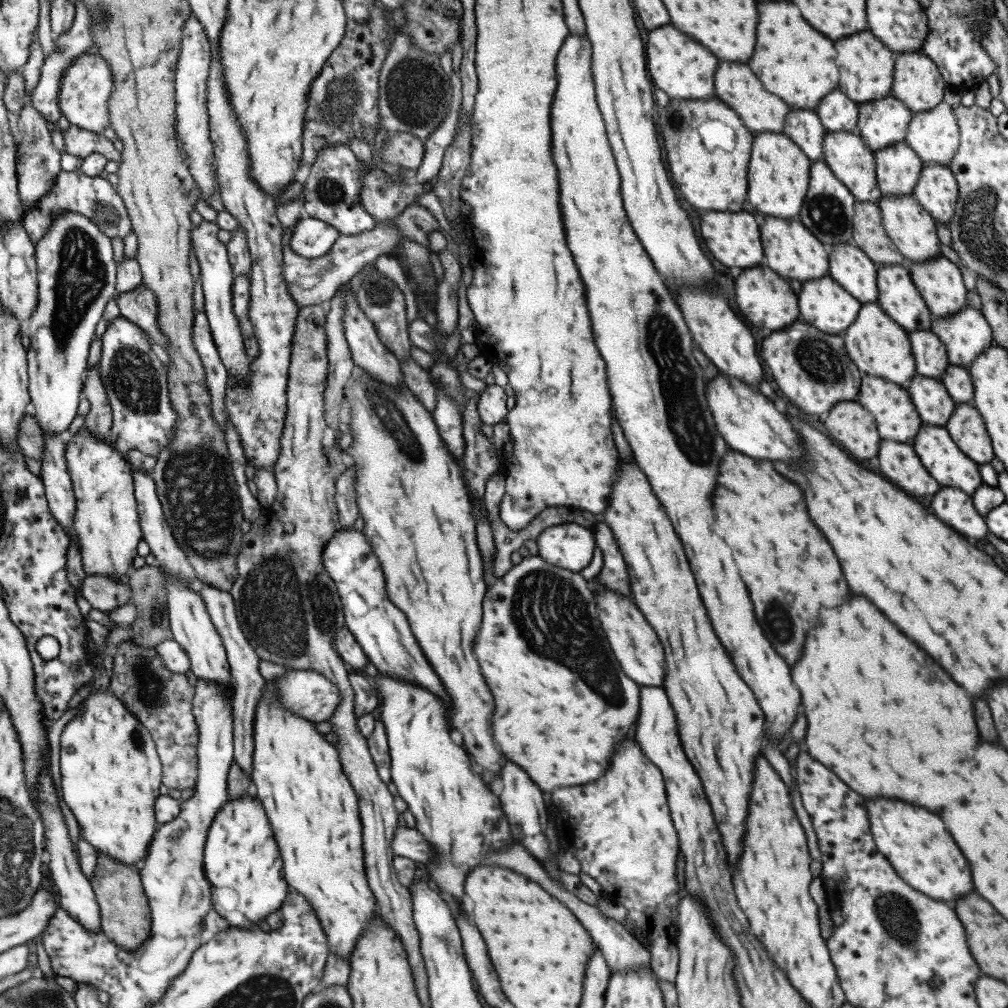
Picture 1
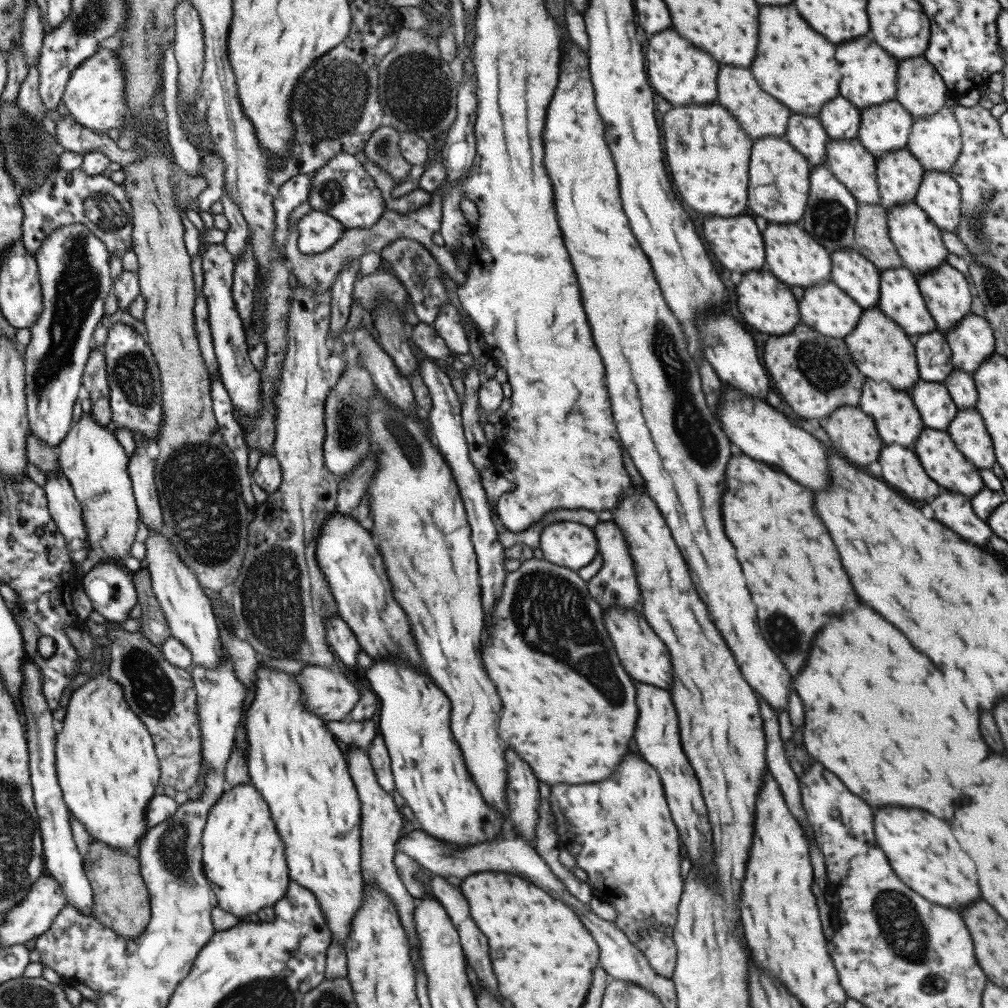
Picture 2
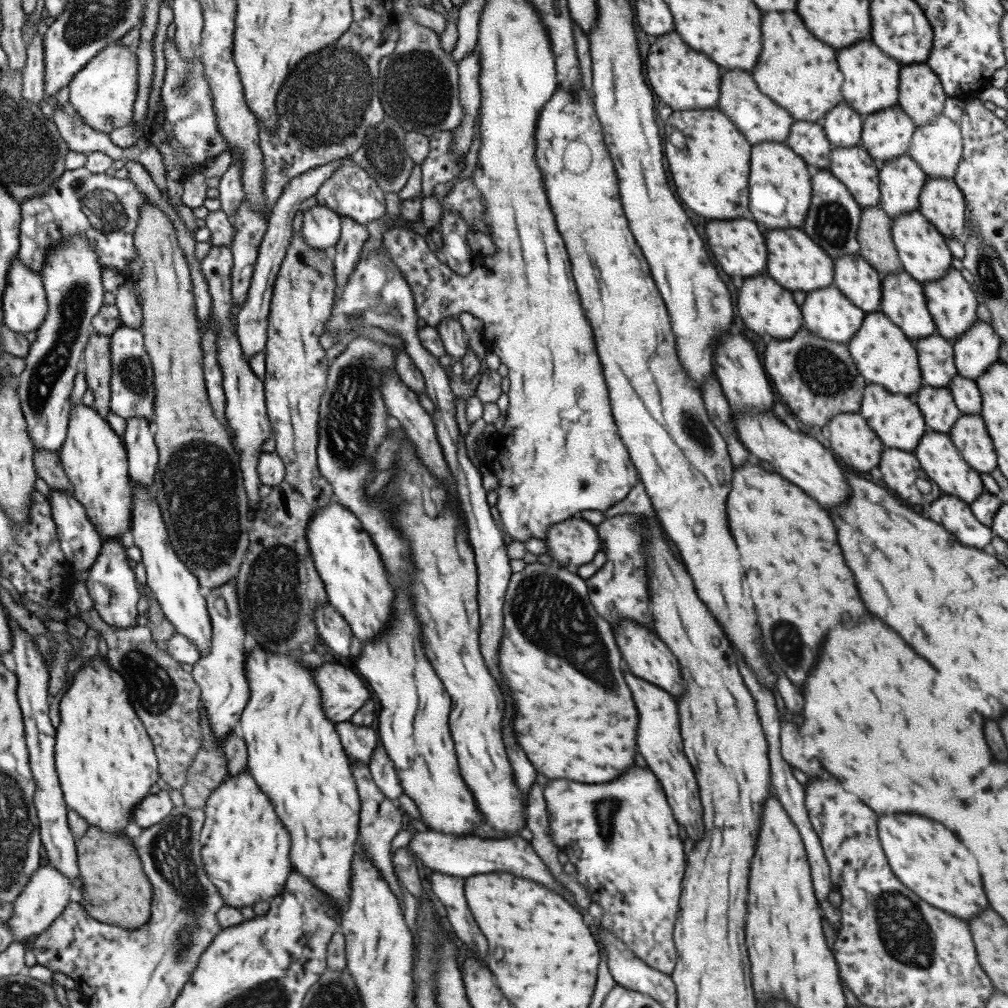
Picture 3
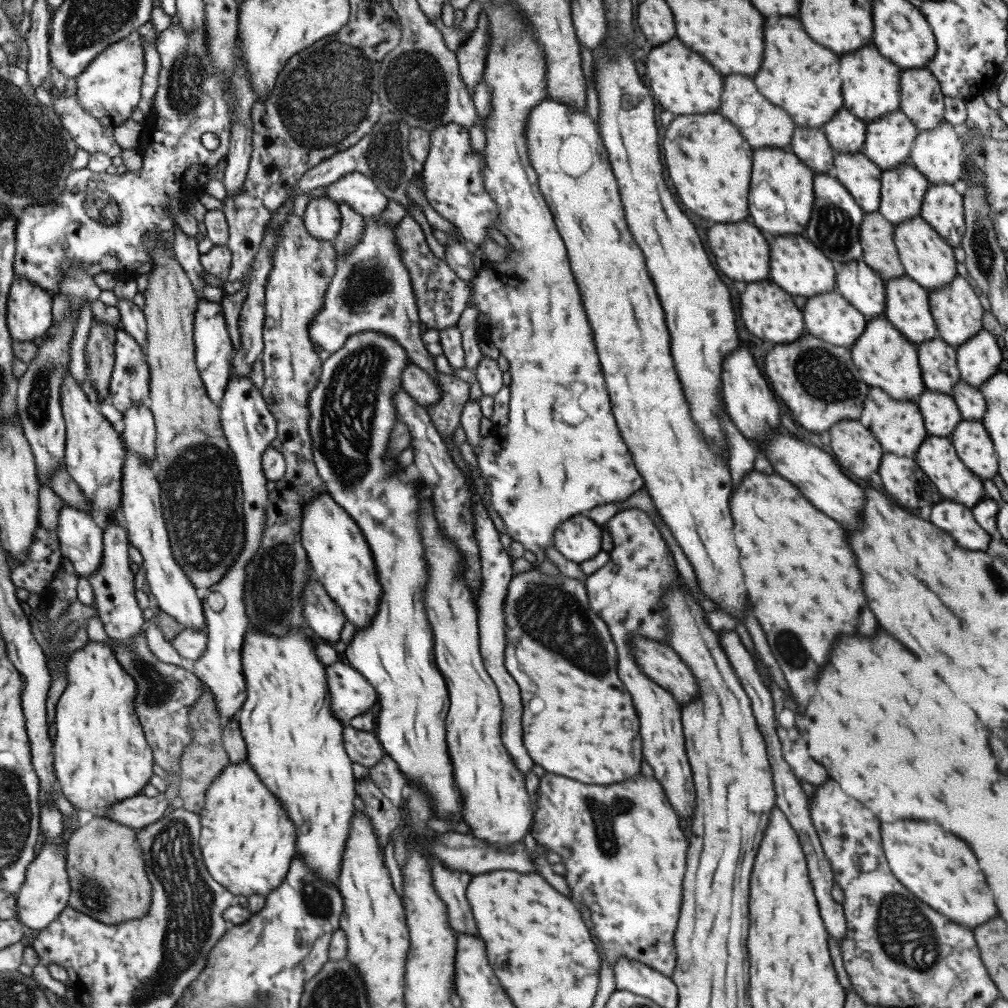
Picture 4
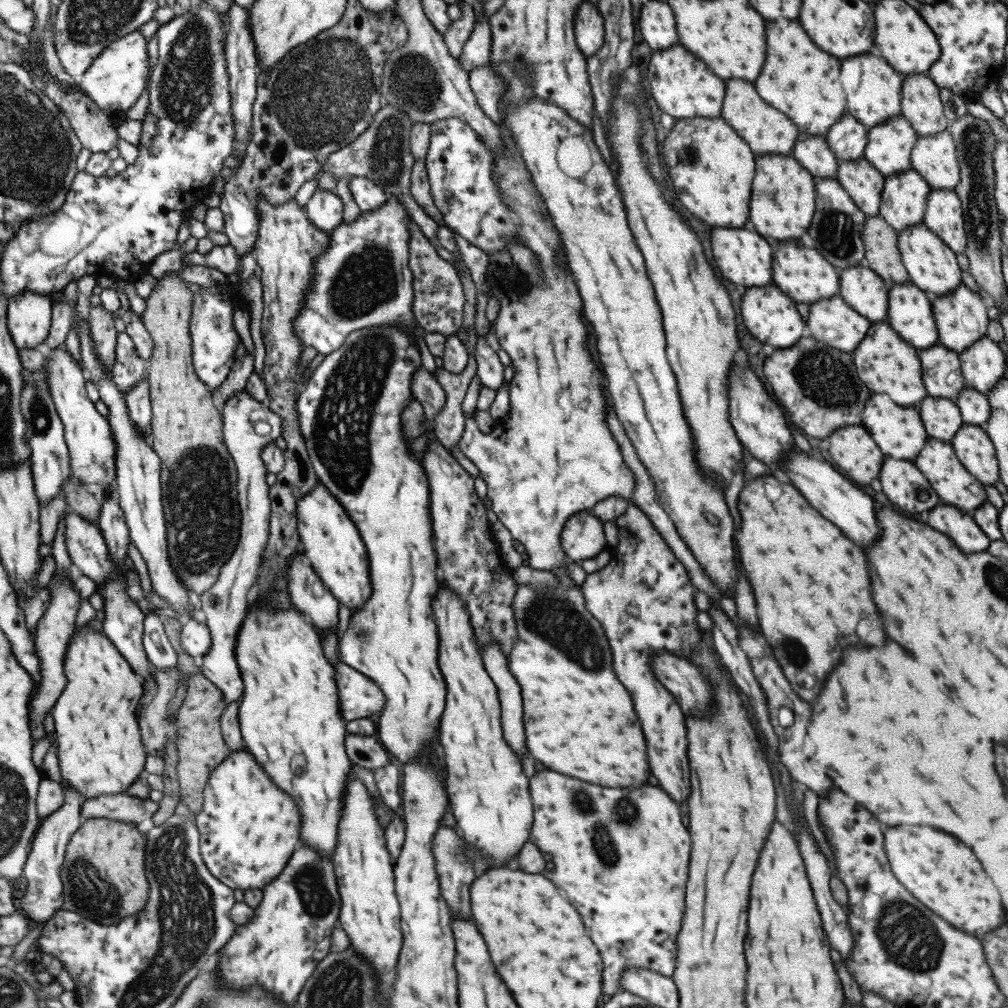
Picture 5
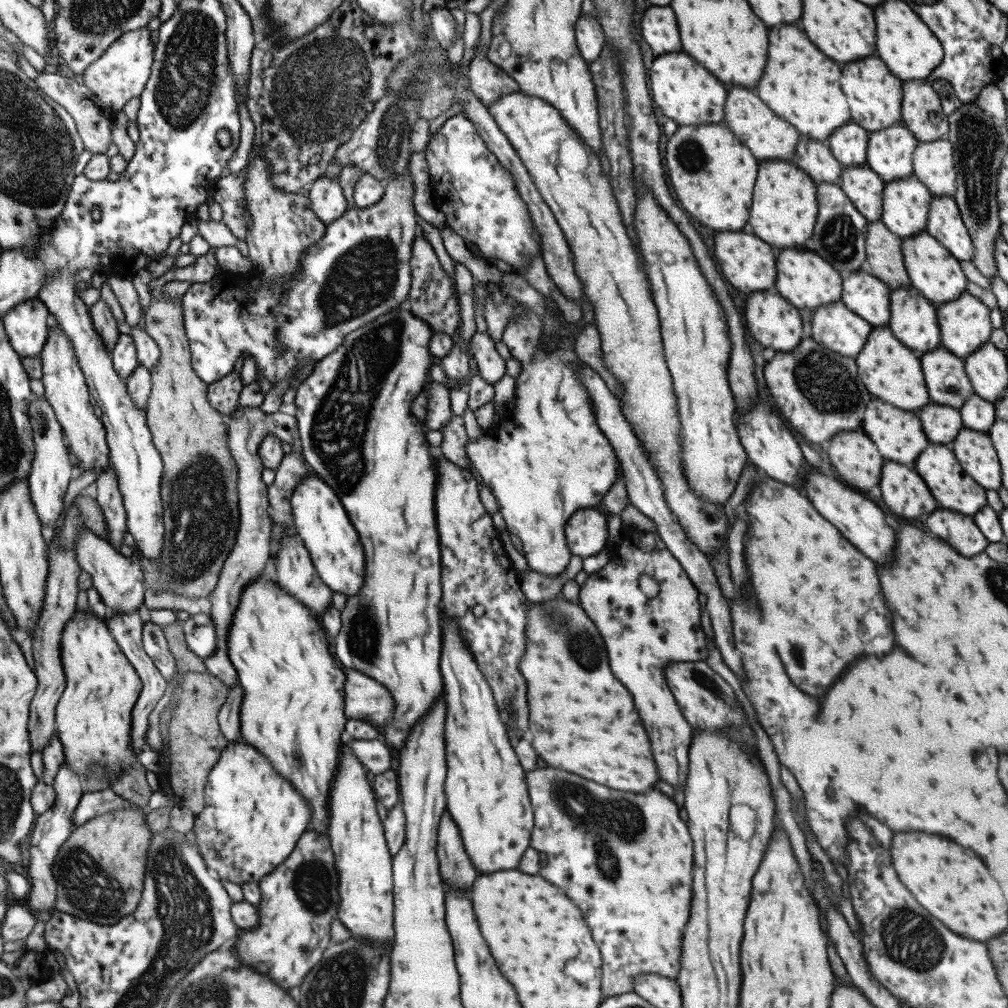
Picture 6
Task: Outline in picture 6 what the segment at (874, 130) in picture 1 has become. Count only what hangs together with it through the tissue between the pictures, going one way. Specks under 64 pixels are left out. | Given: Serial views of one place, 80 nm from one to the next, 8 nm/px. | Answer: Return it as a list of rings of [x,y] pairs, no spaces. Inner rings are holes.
[[[903,121],[870,132],[865,165],[885,184],[911,176],[912,152],[918,141]]]

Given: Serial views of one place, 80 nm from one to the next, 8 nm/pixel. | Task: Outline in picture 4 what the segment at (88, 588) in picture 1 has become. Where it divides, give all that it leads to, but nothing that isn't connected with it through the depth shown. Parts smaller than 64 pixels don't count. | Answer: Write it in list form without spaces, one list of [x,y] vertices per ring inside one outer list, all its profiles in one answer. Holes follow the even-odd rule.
[[[122,516],[119,518],[109,517],[106,520],[107,526],[104,529],[104,559],[101,563],[101,570],[97,574],[87,578],[92,592],[95,596],[95,607],[98,610],[98,617],[102,621],[104,630],[108,635],[109,641],[121,642],[125,646],[131,644],[131,637],[134,637],[139,631],[144,630],[145,622],[141,616],[141,609],[137,607],[135,593],[133,589],[133,572],[129,568],[127,558],[128,542],[127,532],[121,526]]]

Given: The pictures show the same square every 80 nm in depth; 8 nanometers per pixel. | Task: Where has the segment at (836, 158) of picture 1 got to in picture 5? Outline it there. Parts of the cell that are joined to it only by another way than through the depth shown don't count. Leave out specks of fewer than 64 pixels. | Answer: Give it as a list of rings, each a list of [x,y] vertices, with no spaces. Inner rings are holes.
[[[863,157],[838,162],[835,180],[867,217],[877,216],[884,176]]]

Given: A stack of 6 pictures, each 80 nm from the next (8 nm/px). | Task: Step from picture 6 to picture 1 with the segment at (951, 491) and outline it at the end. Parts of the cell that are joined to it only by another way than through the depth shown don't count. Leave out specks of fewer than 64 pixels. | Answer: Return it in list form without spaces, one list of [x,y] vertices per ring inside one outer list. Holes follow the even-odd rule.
[[[921,424],[917,429],[917,436],[913,438],[913,450],[917,458],[921,460],[923,468],[937,481],[941,486],[951,486],[963,490],[965,494],[973,494],[973,491],[981,484],[978,464],[967,458],[963,452],[959,452],[956,444],[953,444],[951,437],[944,427]]]

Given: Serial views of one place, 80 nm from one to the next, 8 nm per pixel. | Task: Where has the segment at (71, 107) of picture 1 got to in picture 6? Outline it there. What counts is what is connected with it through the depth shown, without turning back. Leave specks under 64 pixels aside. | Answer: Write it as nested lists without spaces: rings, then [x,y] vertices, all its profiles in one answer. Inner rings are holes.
[[[139,28],[133,31],[125,32],[121,39],[112,45],[101,59],[97,60],[81,76],[81,80],[93,91],[93,94],[101,100],[105,108],[109,108],[112,112],[123,111],[125,103],[143,94],[143,86],[147,86],[146,82],[150,76],[151,62],[155,56],[151,56],[153,46],[149,42],[149,30]]]

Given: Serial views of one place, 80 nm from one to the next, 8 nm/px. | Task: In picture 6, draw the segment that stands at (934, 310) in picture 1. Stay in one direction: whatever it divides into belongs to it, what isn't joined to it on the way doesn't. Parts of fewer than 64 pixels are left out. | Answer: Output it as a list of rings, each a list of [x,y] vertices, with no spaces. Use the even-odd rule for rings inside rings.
[[[966,290],[950,301],[935,306],[937,326],[940,332],[940,345],[956,357],[964,359],[970,352],[989,340],[992,329],[989,324],[990,310],[979,299],[967,293]]]

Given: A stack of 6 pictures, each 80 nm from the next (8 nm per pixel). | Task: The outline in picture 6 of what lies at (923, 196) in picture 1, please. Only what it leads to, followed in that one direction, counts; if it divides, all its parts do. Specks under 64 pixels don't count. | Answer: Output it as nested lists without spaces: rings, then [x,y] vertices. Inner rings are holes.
[[[932,196],[928,207],[924,231],[940,242],[958,261],[971,260],[974,248],[955,199]]]

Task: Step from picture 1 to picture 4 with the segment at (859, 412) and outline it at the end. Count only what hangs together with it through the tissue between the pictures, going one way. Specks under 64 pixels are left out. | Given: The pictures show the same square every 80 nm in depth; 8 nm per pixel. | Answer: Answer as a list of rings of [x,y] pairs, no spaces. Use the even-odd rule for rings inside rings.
[[[839,420],[837,424],[833,423],[829,427],[829,448],[833,451],[835,462],[845,468],[849,474],[857,476],[857,478],[869,478],[872,472],[878,469],[882,448],[872,432],[861,426],[857,420]]]

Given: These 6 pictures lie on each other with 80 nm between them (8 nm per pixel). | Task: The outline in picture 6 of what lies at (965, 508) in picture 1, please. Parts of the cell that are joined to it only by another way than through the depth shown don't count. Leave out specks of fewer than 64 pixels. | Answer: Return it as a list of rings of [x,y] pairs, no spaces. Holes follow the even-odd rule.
[[[936,509],[925,518],[925,526],[935,536],[943,538],[961,556],[975,556],[988,545],[988,541],[973,523],[972,516]]]

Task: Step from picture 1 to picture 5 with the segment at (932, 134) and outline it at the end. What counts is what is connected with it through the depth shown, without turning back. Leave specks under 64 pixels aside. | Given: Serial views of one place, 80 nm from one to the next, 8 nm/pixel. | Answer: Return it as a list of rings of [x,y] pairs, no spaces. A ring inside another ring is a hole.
[[[949,129],[918,137],[910,150],[910,166],[925,180],[930,190],[953,190],[960,178],[955,143]]]

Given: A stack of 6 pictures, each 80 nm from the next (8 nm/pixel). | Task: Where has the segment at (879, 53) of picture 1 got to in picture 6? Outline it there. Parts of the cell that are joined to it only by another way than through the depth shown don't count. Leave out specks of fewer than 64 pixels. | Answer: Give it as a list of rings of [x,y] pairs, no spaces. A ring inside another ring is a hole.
[[[861,58],[857,62],[845,64],[841,68],[839,86],[847,99],[851,120],[855,124],[861,125],[861,128],[867,132],[889,128],[901,121],[902,80],[893,76],[881,60]]]

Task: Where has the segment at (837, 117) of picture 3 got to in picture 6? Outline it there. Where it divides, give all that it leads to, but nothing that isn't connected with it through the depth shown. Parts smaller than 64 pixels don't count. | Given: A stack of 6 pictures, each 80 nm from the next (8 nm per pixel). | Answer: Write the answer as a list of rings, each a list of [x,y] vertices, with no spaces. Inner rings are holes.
[[[851,118],[825,140],[833,158],[842,167],[865,164],[868,133]]]

